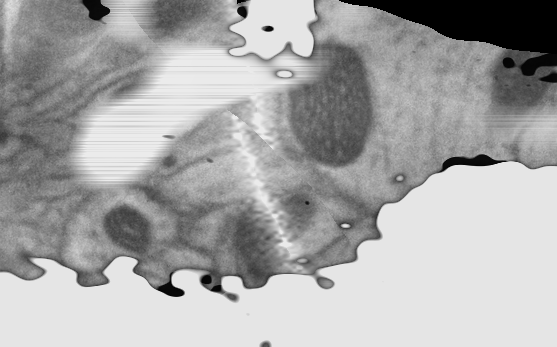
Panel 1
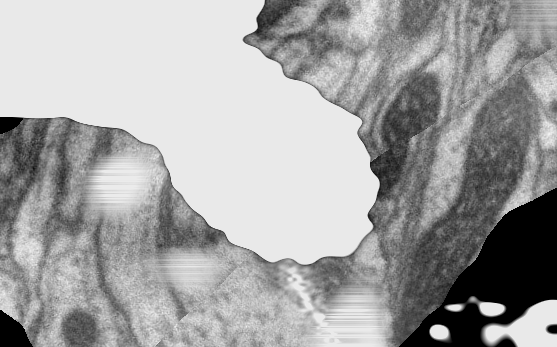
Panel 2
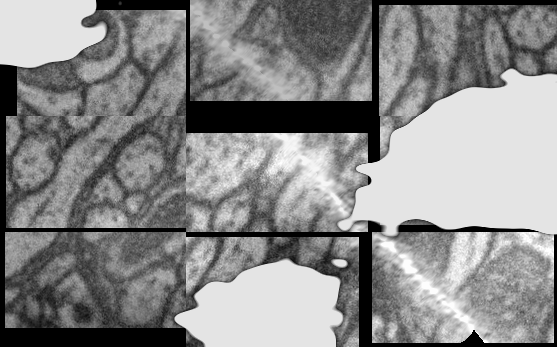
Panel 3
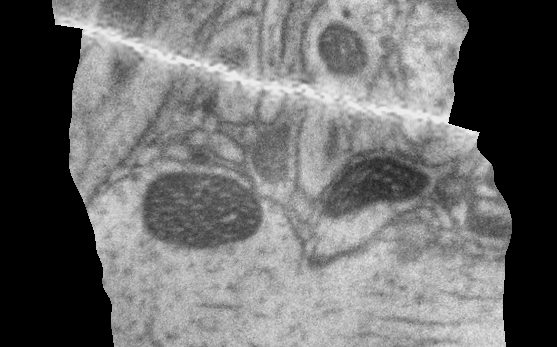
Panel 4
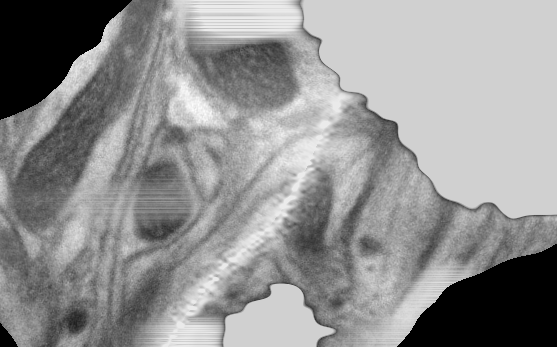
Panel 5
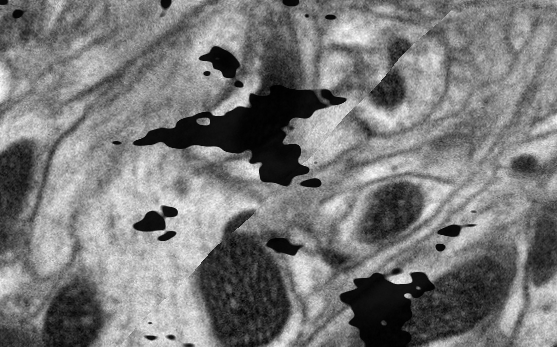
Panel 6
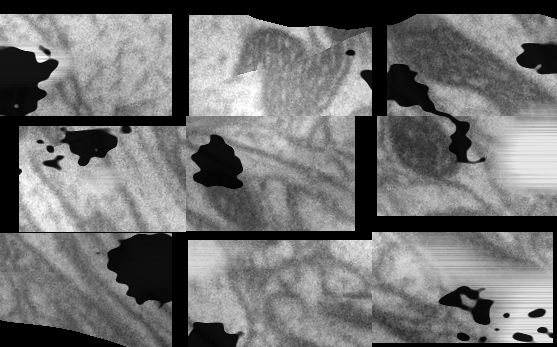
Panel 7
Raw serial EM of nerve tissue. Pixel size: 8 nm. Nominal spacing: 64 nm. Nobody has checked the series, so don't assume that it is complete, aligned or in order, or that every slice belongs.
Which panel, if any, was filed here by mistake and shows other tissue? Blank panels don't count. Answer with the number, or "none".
3

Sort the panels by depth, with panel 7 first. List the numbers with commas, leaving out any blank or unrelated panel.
7, 2, 5, 6, 1, 4

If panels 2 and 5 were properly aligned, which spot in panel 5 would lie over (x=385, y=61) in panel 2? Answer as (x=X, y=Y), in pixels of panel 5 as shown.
(x=188, y=256)

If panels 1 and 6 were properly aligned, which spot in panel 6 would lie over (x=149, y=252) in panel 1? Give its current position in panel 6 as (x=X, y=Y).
(x=384, y=38)

